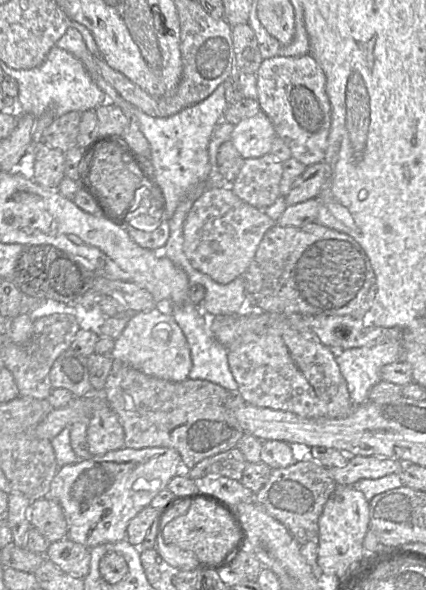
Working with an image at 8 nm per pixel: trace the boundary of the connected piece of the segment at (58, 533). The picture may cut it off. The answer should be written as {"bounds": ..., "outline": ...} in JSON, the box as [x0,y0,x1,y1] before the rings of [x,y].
{"bounds":[29,497,67,542],"outline":[[[45,497],[31,502],[29,521],[49,542],[57,542],[67,535],[67,522],[57,500]]]}

